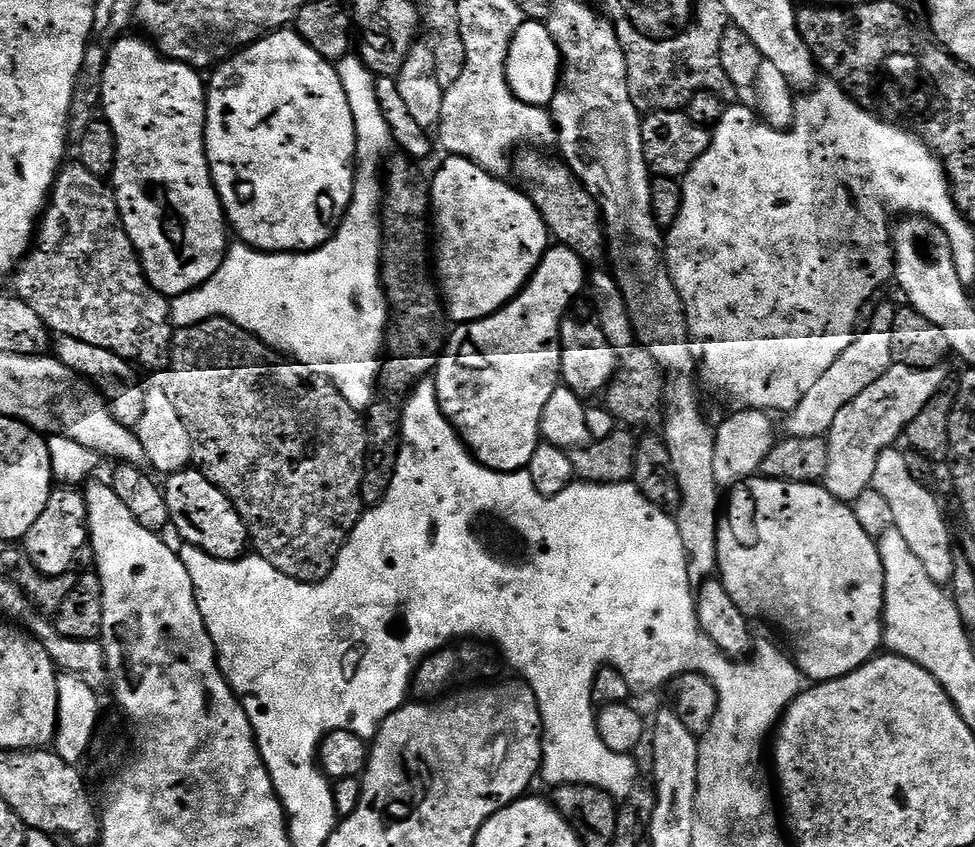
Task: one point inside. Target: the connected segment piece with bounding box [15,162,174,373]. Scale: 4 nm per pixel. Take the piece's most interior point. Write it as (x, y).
(83, 277)

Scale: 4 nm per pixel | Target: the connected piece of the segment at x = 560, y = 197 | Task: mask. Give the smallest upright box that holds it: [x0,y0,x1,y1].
[514,150,606,266]

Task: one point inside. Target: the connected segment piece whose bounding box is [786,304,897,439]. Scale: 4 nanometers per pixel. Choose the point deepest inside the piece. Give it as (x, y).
(871, 355)

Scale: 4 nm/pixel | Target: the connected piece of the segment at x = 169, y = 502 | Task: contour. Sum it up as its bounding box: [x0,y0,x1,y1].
[163,467,249,560]

